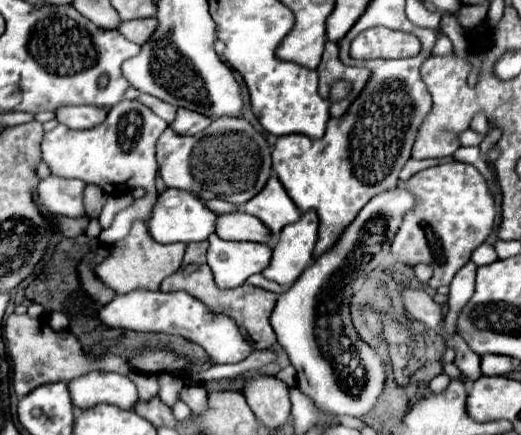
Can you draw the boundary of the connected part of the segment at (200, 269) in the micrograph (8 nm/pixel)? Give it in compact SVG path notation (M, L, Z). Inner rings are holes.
M206 241L202 243L190 243L186 247L186 255L184 255L184 261L180 265L180 269L166 277L160 285L162 291L170 293L170 291L186 291L188 295L196 297L198 301L202 301L212 313L218 313L218 315L226 315L230 319L234 319L234 323L238 325L238 329L242 331L244 339L254 347L254 349L268 349L270 345L276 343L276 337L274 337L274 331L270 327L270 313L276 305L276 293L270 293L270 291L264 291L260 287L254 287L254 285L240 285L240 287L234 287L234 289L218 289L216 283L214 283L214 277L210 273L210 267L206 265Z

